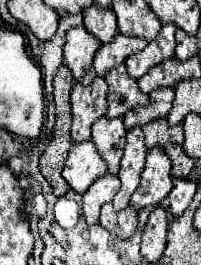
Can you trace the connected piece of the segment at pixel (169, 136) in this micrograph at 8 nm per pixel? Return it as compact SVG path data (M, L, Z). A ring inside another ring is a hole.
M154 119L152 123L142 127L146 147L164 147L168 143L182 143L182 123L180 125L168 125L168 119Z

